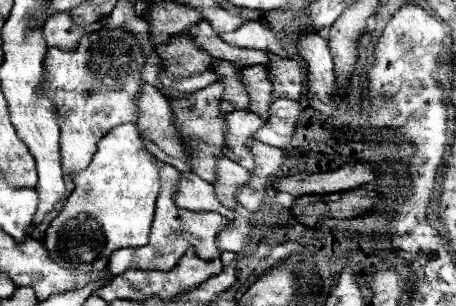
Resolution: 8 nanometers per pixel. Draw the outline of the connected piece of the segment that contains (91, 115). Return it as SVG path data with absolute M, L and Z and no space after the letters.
M102 28L80 38L78 48L62 50L50 48L46 54L46 92L58 104L60 124L60 156L64 180L70 192L74 184L70 176L90 164L96 142L110 132L110 128L124 122L138 122L138 98L144 86L142 68L146 56L138 38L124 28Z

